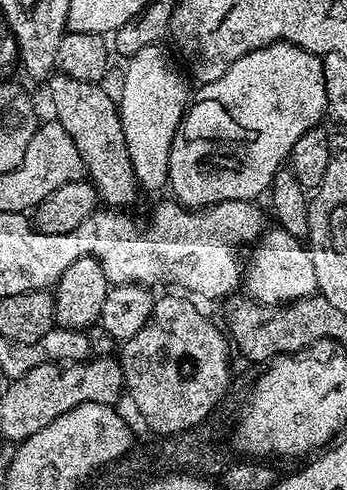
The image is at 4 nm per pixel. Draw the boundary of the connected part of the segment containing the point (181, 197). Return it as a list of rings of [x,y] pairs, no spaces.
[[[288,41],[254,49],[237,59],[221,79],[199,85],[197,91],[199,98],[188,104],[169,155],[169,189],[175,192],[172,193],[174,200],[184,207],[210,207],[227,201],[247,201],[258,193],[266,194],[276,173],[290,158],[293,143],[297,143],[305,131],[316,128],[329,109],[322,60]]]

